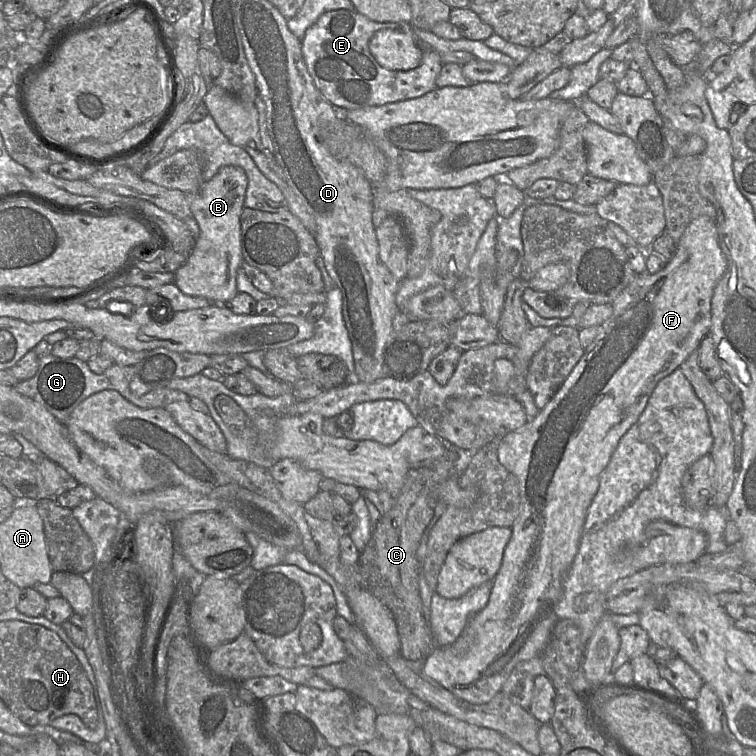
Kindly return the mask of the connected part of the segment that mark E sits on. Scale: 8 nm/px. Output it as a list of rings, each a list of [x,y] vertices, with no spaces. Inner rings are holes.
[[[332,10],[323,13],[316,23],[306,30],[301,45],[302,55],[315,86],[333,106],[350,110],[413,99],[437,88],[436,79],[443,66],[441,54],[417,37],[413,30],[414,26],[410,22],[376,22],[356,10]],[[381,29],[396,29],[411,36],[414,43],[422,50],[419,66],[408,71],[382,67],[369,49],[370,39]]]

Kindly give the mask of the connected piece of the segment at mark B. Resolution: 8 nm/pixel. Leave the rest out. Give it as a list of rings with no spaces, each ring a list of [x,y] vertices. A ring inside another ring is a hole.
[[[223,166],[196,192],[186,193],[200,234],[186,262],[175,271],[176,286],[186,295],[204,297],[223,304],[237,294],[236,276],[243,263],[240,216],[248,185],[245,171],[238,166]]]

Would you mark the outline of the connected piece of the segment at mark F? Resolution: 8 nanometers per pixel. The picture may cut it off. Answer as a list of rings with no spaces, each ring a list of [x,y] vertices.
[[[700,216],[694,219],[685,229],[680,240],[676,243],[676,252],[667,265],[657,273],[639,273],[611,303],[613,313],[601,325],[601,331],[593,342],[585,349],[583,356],[573,368],[570,375],[556,391],[547,405],[538,415],[521,428],[514,430],[498,439],[498,458],[500,463],[512,473],[519,482],[520,510],[512,526],[512,535],[505,548],[502,565],[493,580],[493,588],[489,601],[484,609],[474,614],[457,640],[446,646],[436,647],[422,662],[422,673],[438,682],[457,697],[472,704],[485,704],[502,690],[503,684],[515,669],[516,665],[525,660],[539,656],[548,644],[553,628],[559,620],[555,614],[555,605],[563,595],[563,583],[578,552],[588,508],[598,490],[600,475],[610,462],[619,440],[628,429],[639,419],[648,399],[657,383],[679,368],[681,363],[695,350],[703,338],[709,334],[711,319],[711,300],[714,289],[724,275],[727,260],[718,242],[717,224],[715,219]]]

